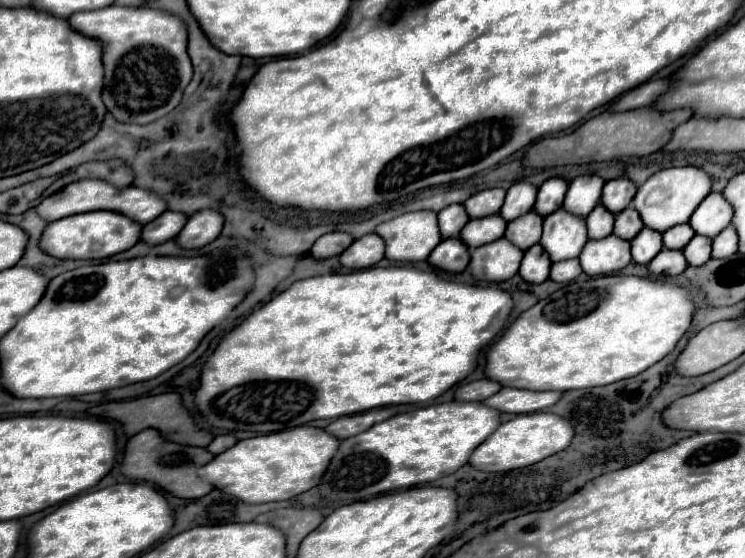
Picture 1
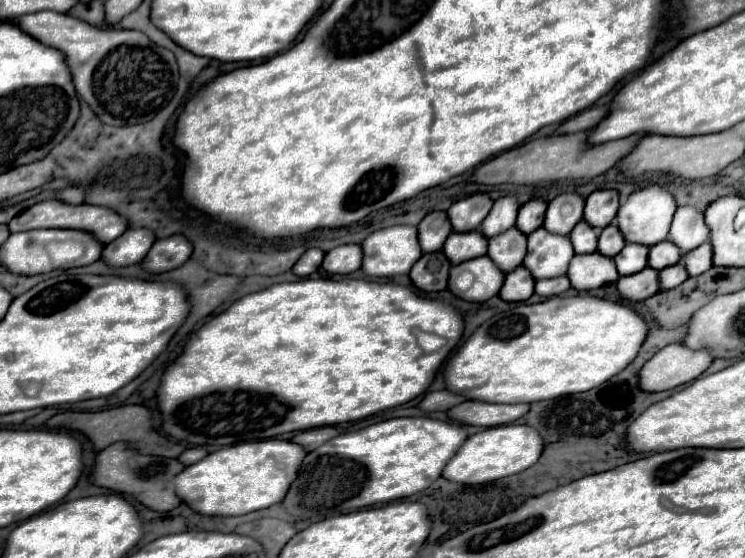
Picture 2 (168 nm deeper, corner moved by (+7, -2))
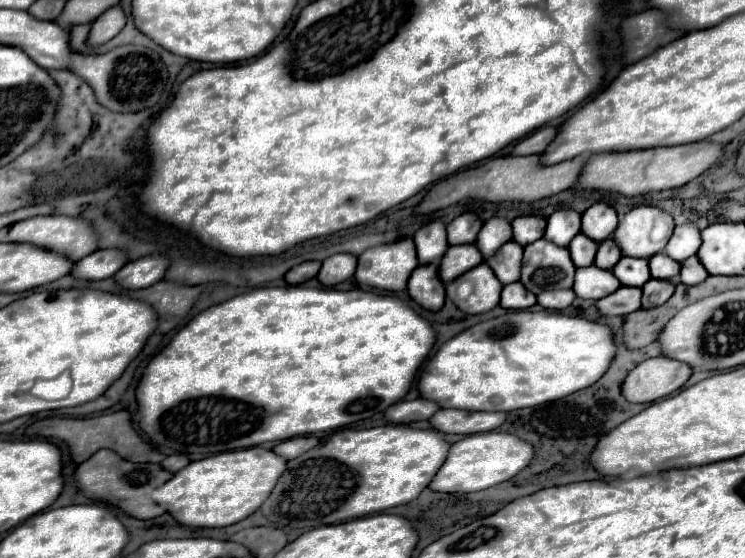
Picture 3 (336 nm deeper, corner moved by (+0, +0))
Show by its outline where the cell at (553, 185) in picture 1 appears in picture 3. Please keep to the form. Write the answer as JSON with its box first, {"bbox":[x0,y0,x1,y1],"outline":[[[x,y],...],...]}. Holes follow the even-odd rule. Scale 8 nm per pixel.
{"bbox":[513,217,545,247],"outline":[[[517,217],[513,223],[513,241],[521,247],[537,241],[545,233],[545,219],[541,217]]]}

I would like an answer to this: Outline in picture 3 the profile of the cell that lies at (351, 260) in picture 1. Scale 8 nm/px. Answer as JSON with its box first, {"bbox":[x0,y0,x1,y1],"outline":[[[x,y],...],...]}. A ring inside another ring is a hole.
{"bbox":[317,253,357,287],"outline":[[[347,253],[333,255],[333,257],[323,261],[323,265],[321,265],[319,273],[317,273],[317,279],[319,279],[321,285],[333,287],[333,285],[343,283],[349,277],[353,277],[353,267],[357,267],[355,255],[347,255]]]}

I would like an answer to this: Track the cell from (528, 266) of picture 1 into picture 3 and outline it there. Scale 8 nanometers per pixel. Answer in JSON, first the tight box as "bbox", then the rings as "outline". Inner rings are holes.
{"bbox":[501,283,537,311],"outline":[[[513,283],[513,285],[505,285],[501,291],[501,307],[503,309],[515,309],[515,311],[523,311],[529,309],[537,303],[535,295],[531,291],[525,291],[525,287],[521,287],[521,283]]]}

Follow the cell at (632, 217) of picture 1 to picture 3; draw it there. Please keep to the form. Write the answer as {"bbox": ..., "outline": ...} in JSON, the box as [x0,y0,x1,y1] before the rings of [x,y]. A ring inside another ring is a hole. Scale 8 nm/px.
{"bbox":[595,237,621,269],"outline":[[[613,237],[605,239],[605,241],[599,245],[597,255],[595,255],[597,267],[601,267],[601,269],[613,269],[619,259],[621,259],[621,251],[619,251],[617,243],[613,241]]]}

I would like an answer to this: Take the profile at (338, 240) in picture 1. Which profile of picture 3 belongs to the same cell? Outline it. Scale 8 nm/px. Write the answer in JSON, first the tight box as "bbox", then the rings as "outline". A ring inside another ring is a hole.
{"bbox":[285,261,321,285],"outline":[[[307,261],[307,263],[301,263],[301,265],[293,267],[293,269],[285,275],[285,281],[287,281],[289,285],[301,285],[301,283],[309,281],[311,277],[315,277],[317,271],[319,271],[319,267],[321,267],[319,261]]]}

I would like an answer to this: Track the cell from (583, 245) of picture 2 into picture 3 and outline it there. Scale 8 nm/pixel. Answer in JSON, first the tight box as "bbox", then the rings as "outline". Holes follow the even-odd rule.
{"bbox":[569,233,597,269],"outline":[[[579,233],[579,235],[573,237],[573,241],[569,245],[569,253],[571,253],[573,265],[577,269],[589,267],[589,265],[593,265],[593,259],[595,259],[595,253],[597,253],[597,243],[593,243],[589,237]]]}

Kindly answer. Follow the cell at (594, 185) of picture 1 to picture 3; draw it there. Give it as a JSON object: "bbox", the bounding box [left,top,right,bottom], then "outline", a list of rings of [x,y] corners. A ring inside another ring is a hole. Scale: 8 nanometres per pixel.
{"bbox":[545,209,581,247],"outline":[[[561,209],[547,219],[545,239],[559,247],[567,247],[571,239],[579,233],[579,229],[581,229],[581,215],[569,209]]]}

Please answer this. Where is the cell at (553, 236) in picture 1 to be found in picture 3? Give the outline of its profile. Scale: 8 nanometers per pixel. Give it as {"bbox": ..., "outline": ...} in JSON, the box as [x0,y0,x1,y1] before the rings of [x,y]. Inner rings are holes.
{"bbox":[521,239,575,295],"outline":[[[539,239],[525,247],[521,283],[533,295],[545,289],[571,289],[575,267],[565,247]]]}

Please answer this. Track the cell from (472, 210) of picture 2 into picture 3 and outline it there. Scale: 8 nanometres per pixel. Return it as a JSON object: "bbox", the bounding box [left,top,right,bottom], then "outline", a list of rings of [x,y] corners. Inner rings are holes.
{"bbox":[447,213,481,245],"outline":[[[463,213],[447,225],[447,243],[449,245],[475,243],[479,229],[481,229],[479,217],[473,213]]]}

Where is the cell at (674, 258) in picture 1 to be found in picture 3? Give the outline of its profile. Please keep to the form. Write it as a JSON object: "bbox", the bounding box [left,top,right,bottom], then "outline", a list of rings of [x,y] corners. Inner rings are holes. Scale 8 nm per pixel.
{"bbox":[595,287,641,317],"outline":[[[619,287],[613,295],[607,295],[605,299],[599,299],[595,303],[595,309],[603,317],[615,317],[615,315],[629,315],[641,307],[641,289],[637,287]]]}

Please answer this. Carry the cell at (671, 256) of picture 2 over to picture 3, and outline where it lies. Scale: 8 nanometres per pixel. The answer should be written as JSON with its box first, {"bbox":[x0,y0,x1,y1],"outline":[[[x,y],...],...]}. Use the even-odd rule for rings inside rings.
{"bbox":[649,253,681,281],"outline":[[[657,253],[649,259],[649,271],[653,279],[665,279],[665,281],[675,281],[677,271],[681,271],[679,263],[673,263],[665,253]]]}

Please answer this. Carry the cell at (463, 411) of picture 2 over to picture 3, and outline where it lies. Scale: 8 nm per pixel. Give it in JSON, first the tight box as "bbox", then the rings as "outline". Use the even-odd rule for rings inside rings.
{"bbox":[429,409,507,435],"outline":[[[441,409],[437,411],[429,423],[435,431],[445,435],[473,435],[497,429],[505,421],[507,413],[483,413],[483,411],[457,411],[457,409]]]}

